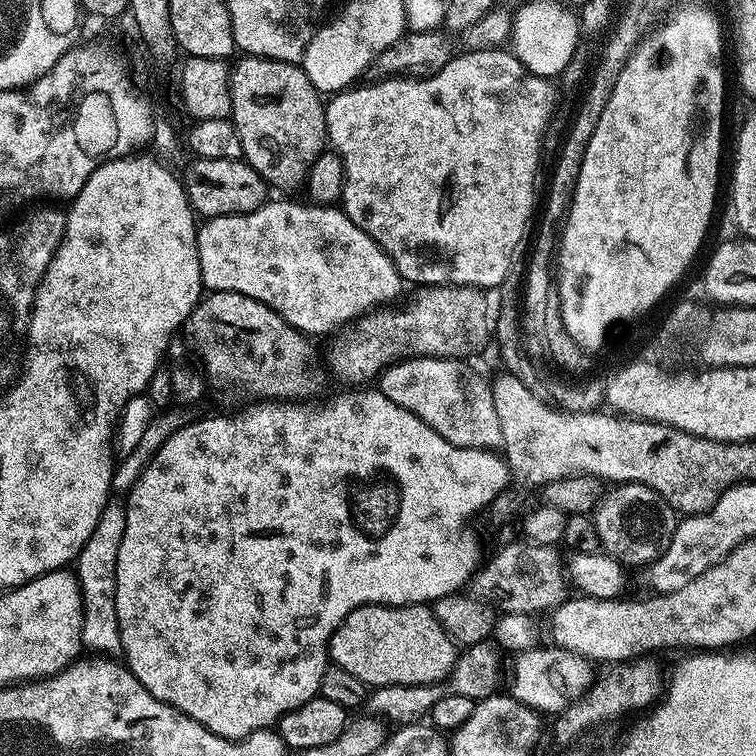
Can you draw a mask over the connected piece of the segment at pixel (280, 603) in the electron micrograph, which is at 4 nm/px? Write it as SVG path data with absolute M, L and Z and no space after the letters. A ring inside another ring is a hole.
M364 386L359 390L344 391L348 392L334 397L329 404L318 405L317 408L312 402L256 402L248 406L245 412L236 412L233 416L208 416L205 420L193 419L185 428L179 428L154 453L152 460L137 478L135 486L127 493L126 534L122 534L122 546L118 546L118 570L116 571L116 593L114 594L114 610L118 614L120 652L123 663L132 671L134 678L138 678L138 682L142 682L142 686L146 686L146 690L150 690L150 694L154 694L154 698L170 705L171 708L176 708L190 718L194 718L194 722L198 722L206 730L227 740L243 740L245 736L255 732L271 729L280 717L285 716L290 710L310 702L318 695L322 674L326 667L324 655L328 647L328 639L332 637L336 627L355 608L361 608L363 604L385 604L391 608L400 608L404 604L435 602L438 598L450 595L451 592L460 592L463 584L465 587L481 567L480 548L476 545L474 537L464 536L464 527L467 526L468 519L475 512L480 512L484 508L484 498L480 494L492 494L495 492L496 486L503 484L504 476L506 477L506 461L503 455L486 448L459 448L446 442L446 438L442 438L442 434L438 434L433 428L426 426L426 422L422 422L422 418L418 418L414 414L410 414L410 410L390 402L390 398L386 398L386 394L382 394L375 387Z

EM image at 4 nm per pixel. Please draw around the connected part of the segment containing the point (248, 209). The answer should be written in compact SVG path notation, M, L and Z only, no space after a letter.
M199 158L191 161L185 172L182 172L184 193L188 195L188 201L192 211L200 218L213 216L237 216L238 214L250 214L258 210L270 199L270 185L248 165L247 160L241 158Z

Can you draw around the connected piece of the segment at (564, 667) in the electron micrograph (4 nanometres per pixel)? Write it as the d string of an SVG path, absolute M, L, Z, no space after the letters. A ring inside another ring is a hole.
M539 644L519 653L513 660L515 662L510 676L509 695L545 715L564 712L566 706L587 692L594 679L591 661L553 644Z

